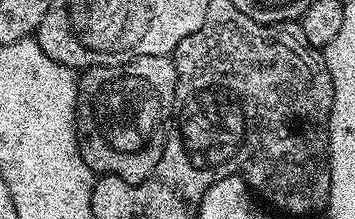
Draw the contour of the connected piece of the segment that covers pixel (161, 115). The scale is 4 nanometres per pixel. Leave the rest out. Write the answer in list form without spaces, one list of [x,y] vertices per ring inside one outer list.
[[[144,56],[127,62],[121,68],[106,68],[107,76],[98,87],[89,93],[78,93],[78,103],[74,109],[74,130],[78,134],[78,151],[95,175],[111,174],[120,176],[125,182],[143,182],[160,164],[160,156],[166,151],[168,123],[174,108],[174,93],[178,77],[173,57]]]

